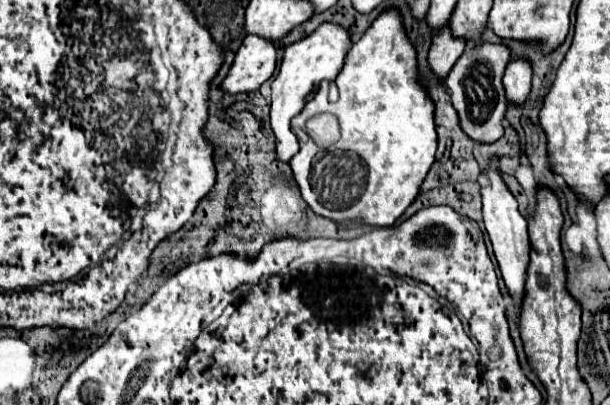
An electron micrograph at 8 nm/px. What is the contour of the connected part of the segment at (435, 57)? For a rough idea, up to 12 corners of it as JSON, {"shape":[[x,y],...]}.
{"shape":[[449,33],[433,37],[431,69],[443,79],[461,57],[465,41]]}

